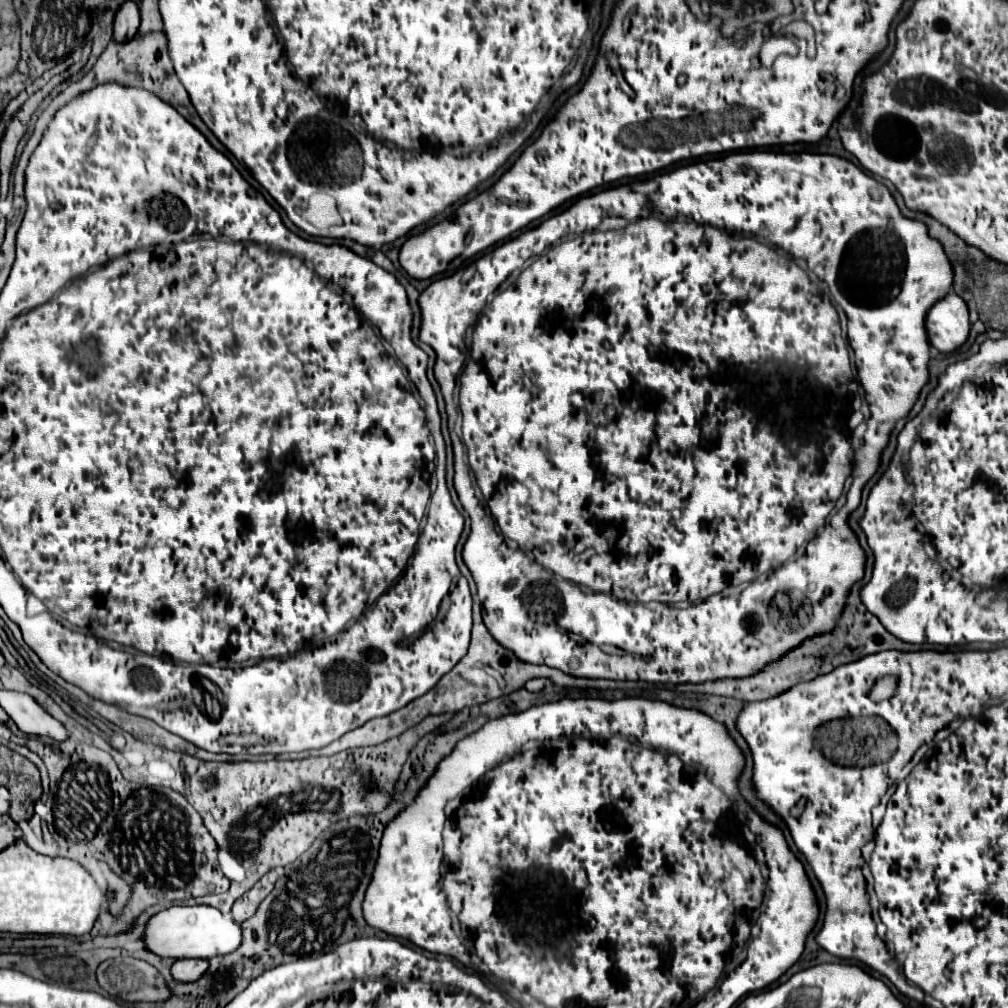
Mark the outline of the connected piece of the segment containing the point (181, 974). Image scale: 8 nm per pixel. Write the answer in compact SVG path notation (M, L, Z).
M176 960L170 968L170 974L174 980L180 980L180 982L194 982L202 976L202 972L206 972L206 960Z

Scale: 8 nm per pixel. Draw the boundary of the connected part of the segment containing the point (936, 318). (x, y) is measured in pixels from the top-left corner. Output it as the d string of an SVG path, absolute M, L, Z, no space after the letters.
M954 292L940 298L926 314L926 332L930 344L940 352L962 346L970 332L966 302Z

